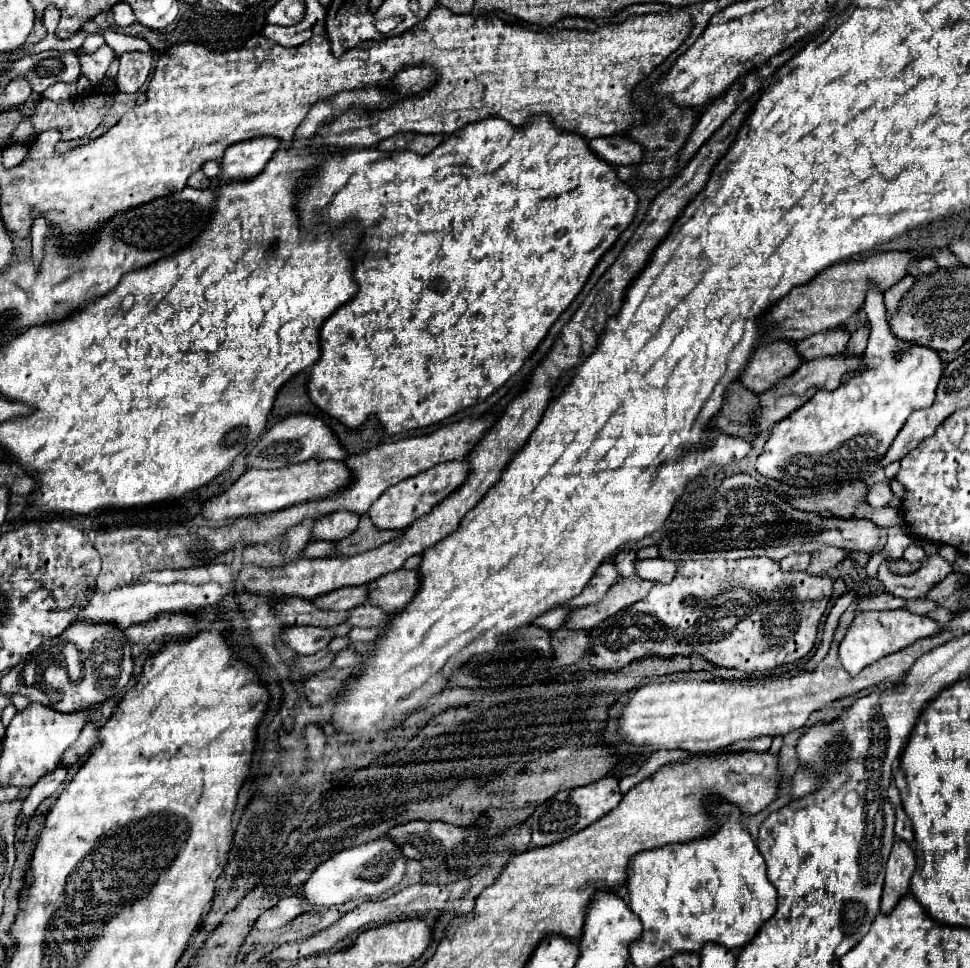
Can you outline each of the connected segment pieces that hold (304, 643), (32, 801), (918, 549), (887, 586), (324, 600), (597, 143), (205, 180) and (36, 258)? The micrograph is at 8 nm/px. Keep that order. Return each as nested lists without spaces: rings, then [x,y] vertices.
[[[287,627],[283,633],[283,641],[299,655],[313,655],[325,649],[333,637],[333,629],[329,627]]]
[[[57,767],[55,771],[51,771],[49,775],[45,775],[45,777],[29,791],[27,799],[23,801],[23,823],[27,823],[27,821],[33,817],[33,813],[37,811],[37,807],[39,807],[39,803],[41,803],[43,799],[47,799],[49,795],[53,795],[53,793],[63,785],[65,777],[67,777],[67,769],[65,769],[65,767]]]
[[[911,543],[907,549],[905,549],[905,553],[903,553],[903,559],[907,559],[907,561],[923,561],[923,547],[921,547],[921,543]]]
[[[929,543],[929,553],[931,553],[929,563],[925,563],[919,571],[911,575],[895,575],[889,571],[887,561],[883,561],[879,567],[879,581],[881,581],[883,591],[893,597],[903,597],[903,599],[925,595],[933,585],[937,585],[941,579],[945,579],[945,575],[953,571],[953,567],[945,559],[941,559],[937,551],[939,551],[937,545]]]
[[[365,585],[361,587],[341,587],[327,595],[313,599],[313,603],[323,611],[349,611],[365,603]]]
[[[625,135],[597,137],[597,139],[591,139],[589,145],[601,159],[613,165],[637,165],[641,163],[645,153],[645,149],[639,143],[631,141]]]
[[[197,171],[197,173],[193,173],[193,175],[189,177],[187,185],[193,187],[193,189],[209,189],[209,187],[211,187],[211,181],[209,181],[209,177],[207,177],[203,171]]]
[[[43,217],[35,219],[35,225],[33,225],[33,231],[31,231],[31,243],[32,243],[32,258],[35,269],[37,270],[42,262],[44,253],[43,245],[47,239],[47,223]]]

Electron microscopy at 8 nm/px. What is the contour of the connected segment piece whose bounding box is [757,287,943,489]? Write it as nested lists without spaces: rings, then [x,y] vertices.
[[[869,287],[863,311],[871,323],[863,359],[871,359],[865,359],[863,367],[855,373],[846,373],[845,377],[853,377],[845,379],[835,391],[817,391],[811,401],[773,427],[765,449],[757,459],[757,471],[761,475],[811,489],[865,481],[883,469],[877,463],[905,425],[907,417],[933,403],[937,383],[943,375],[943,361],[937,351],[913,343],[907,347],[907,343],[901,343],[891,335],[885,321],[883,293],[877,287]]]

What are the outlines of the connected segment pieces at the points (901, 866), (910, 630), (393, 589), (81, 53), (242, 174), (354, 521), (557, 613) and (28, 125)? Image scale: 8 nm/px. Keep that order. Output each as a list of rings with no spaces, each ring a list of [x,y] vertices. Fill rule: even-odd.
[[[895,841],[885,875],[885,887],[881,897],[881,913],[889,915],[897,901],[907,895],[909,881],[915,871],[915,853],[905,841]]]
[[[907,609],[861,611],[853,619],[853,623],[851,623],[841,647],[839,647],[839,659],[841,659],[843,667],[855,675],[861,669],[865,669],[867,665],[875,663],[877,659],[891,655],[891,653],[897,653],[897,651],[909,647],[911,643],[925,639],[925,637],[931,637],[935,633],[939,633],[939,625],[931,617],[915,615],[915,613],[909,613]]]
[[[397,569],[381,579],[369,583],[369,603],[377,605],[385,611],[401,609],[409,599],[413,599],[413,591],[421,585],[417,569]]]
[[[101,45],[93,53],[87,53],[85,49],[77,49],[77,57],[81,63],[81,75],[87,77],[93,85],[97,85],[99,81],[103,81],[109,63],[115,59],[115,53],[109,45]]]
[[[269,137],[247,139],[231,145],[221,161],[221,183],[229,183],[235,179],[253,179],[261,173],[261,167],[265,167],[265,163],[279,147],[281,145],[277,143],[277,139]]]
[[[331,511],[315,523],[313,535],[323,541],[341,541],[357,531],[359,519],[361,515],[353,515],[353,511]]]
[[[555,607],[555,609],[549,609],[547,613],[543,613],[543,615],[539,615],[537,619],[533,619],[533,625],[541,625],[541,627],[545,627],[545,629],[557,629],[557,627],[561,627],[563,623],[565,623],[565,617],[569,615],[569,611],[571,609],[567,609],[567,607]]]
[[[23,119],[21,125],[15,129],[13,141],[23,143],[23,141],[31,141],[33,137],[35,137],[35,135],[33,135],[33,123],[31,123],[31,119]]]

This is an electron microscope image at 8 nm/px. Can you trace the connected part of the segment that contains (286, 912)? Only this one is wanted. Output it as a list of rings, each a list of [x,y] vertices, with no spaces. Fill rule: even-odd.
[[[293,895],[293,897],[281,899],[273,909],[269,909],[269,911],[259,915],[259,919],[255,923],[255,929],[259,929],[259,931],[279,929],[279,927],[287,925],[291,919],[295,919],[297,915],[301,915],[307,909],[309,907],[303,903],[301,895]]]

